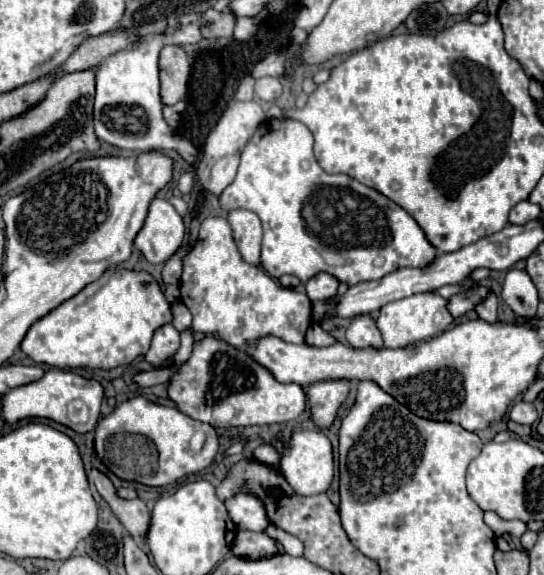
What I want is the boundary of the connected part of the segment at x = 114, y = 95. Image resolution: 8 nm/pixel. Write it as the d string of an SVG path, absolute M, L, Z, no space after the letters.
M206 20L190 22L188 26L180 26L178 30L166 36L150 36L140 46L130 50L120 50L104 60L96 72L96 102L94 102L94 128L96 136L112 146L146 152L146 150L178 150L180 156L194 164L198 152L196 148L182 136L176 134L168 126L162 116L162 100L160 100L160 79L158 54L168 44L194 44L204 40L202 28Z

